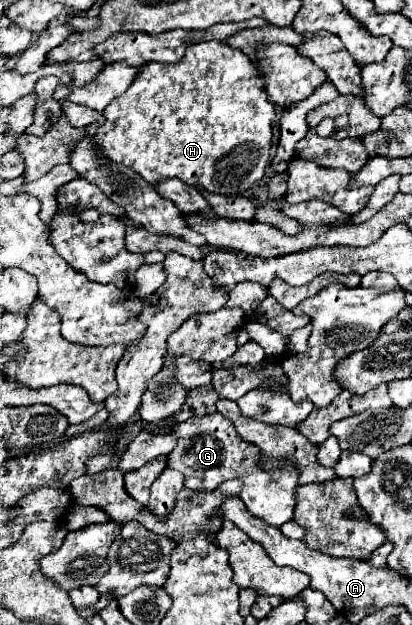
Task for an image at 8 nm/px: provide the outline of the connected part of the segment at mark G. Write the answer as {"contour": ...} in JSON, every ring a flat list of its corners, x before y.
{"contour":[[219,412,203,416,203,418,191,418,173,428,177,434,177,446,167,456,169,468,173,466,185,476,185,486,189,490,197,492,209,492,217,488,225,480,241,480,243,488,239,492,239,498,245,502,249,512,253,516,265,520,267,524,279,528,281,524,289,522,293,518,295,508,295,486,297,486,297,468,289,464,289,460,281,460,279,468,265,470,261,464,261,450,249,442,245,442,235,426,221,418]]}

